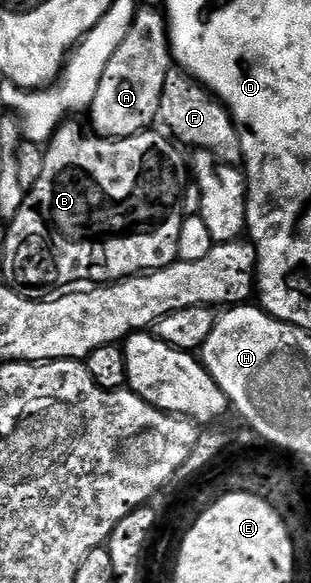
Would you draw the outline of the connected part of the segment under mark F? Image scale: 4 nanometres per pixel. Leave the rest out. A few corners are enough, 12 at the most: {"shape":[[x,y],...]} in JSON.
{"shape":[[171,67],[158,116],[179,146],[243,164],[230,112]]}

